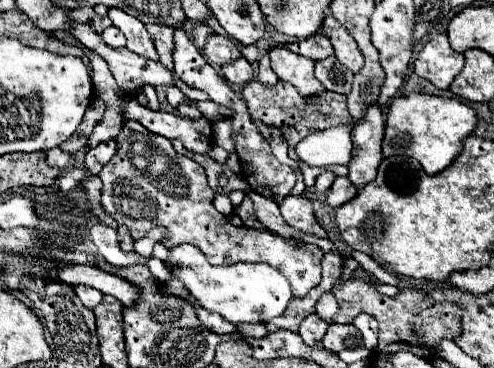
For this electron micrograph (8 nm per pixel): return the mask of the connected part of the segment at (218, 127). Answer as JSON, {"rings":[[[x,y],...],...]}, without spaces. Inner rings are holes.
{"rings":[[[218,120],[212,124],[212,130],[214,130],[214,140],[224,146],[224,149],[228,152],[235,152],[235,144],[233,140],[230,140],[230,124],[224,122],[224,120]]]}

